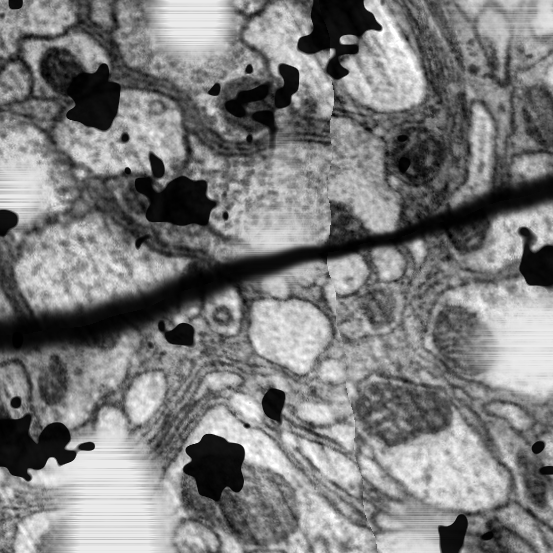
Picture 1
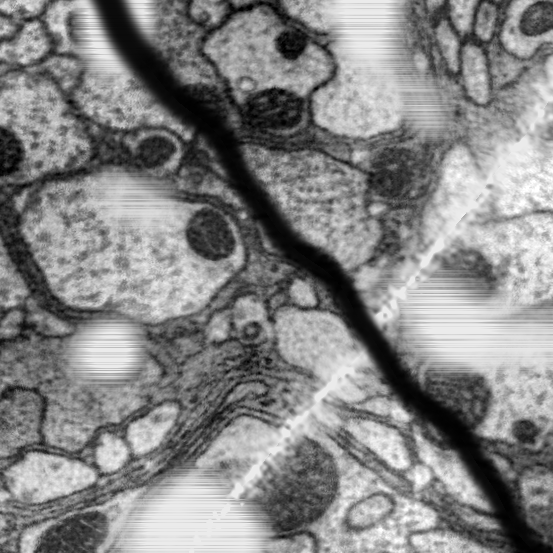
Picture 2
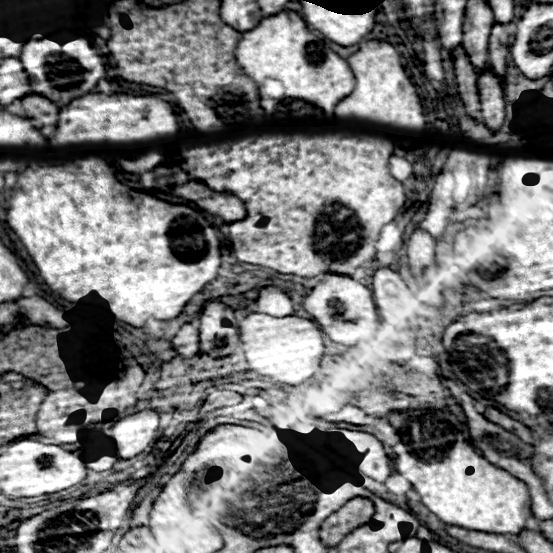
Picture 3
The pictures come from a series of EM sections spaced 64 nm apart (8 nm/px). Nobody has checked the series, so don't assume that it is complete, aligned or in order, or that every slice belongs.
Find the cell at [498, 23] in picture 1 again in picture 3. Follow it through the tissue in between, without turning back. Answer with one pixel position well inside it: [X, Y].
[492, 108]

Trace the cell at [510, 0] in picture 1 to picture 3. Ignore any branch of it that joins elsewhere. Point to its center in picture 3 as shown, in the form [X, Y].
[498, 43]

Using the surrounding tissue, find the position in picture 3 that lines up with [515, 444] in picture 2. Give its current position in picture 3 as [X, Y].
[538, 412]

